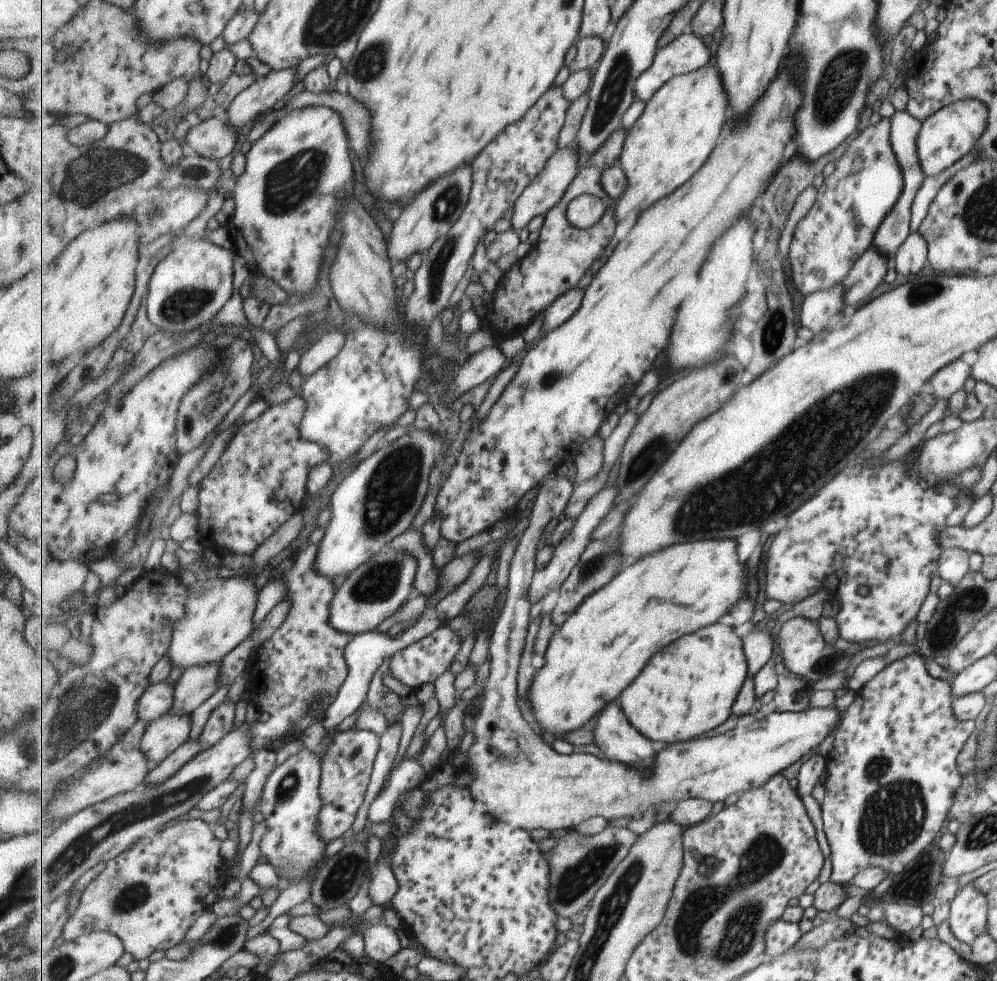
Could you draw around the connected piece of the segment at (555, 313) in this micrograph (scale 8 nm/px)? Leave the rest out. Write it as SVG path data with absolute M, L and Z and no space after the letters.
M574 287L552 304L546 310L545 331L548 333L556 330L556 328L568 322L582 308L586 293L586 289Z

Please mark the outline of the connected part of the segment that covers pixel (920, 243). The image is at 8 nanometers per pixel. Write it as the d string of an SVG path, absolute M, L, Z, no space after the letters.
M911 232L894 255L894 266L902 278L916 276L928 258L927 240L918 232Z

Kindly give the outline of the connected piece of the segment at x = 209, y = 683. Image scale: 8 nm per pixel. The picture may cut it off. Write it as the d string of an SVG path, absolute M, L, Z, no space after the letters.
M222 663L185 670L176 683L174 708L170 714L193 714L220 690Z

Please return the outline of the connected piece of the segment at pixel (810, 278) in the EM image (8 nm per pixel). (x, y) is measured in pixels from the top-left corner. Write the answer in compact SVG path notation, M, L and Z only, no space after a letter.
M882 117L877 124L867 126L851 140L844 154L835 162L834 172L817 189L814 206L800 220L791 246L790 259L793 280L805 296L818 290L830 289L847 278L863 252L872 246L875 232L900 198L903 174L890 142L890 121L890 118Z

